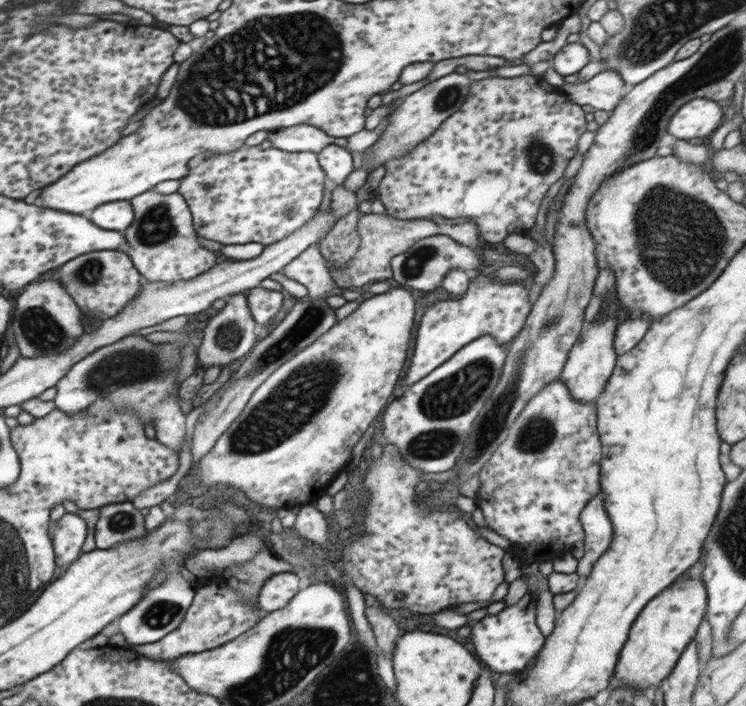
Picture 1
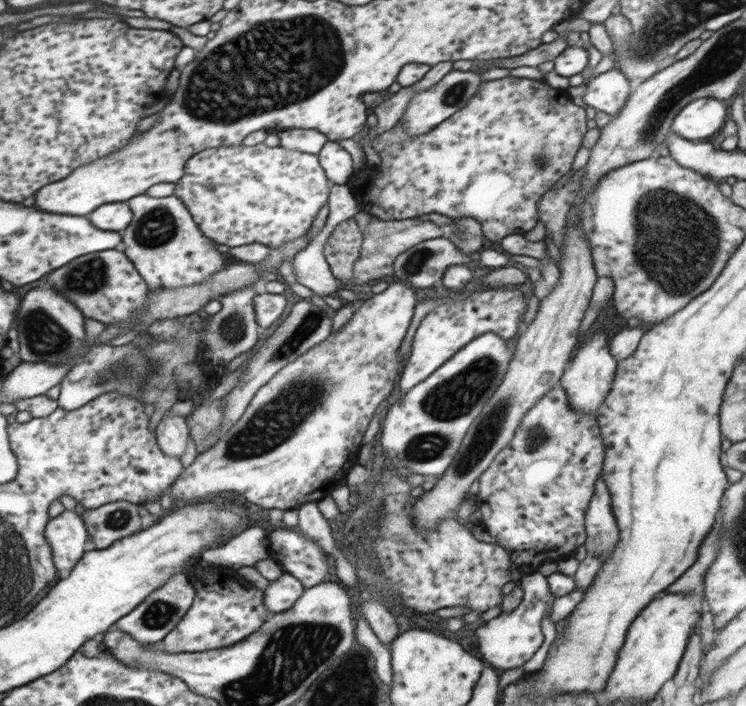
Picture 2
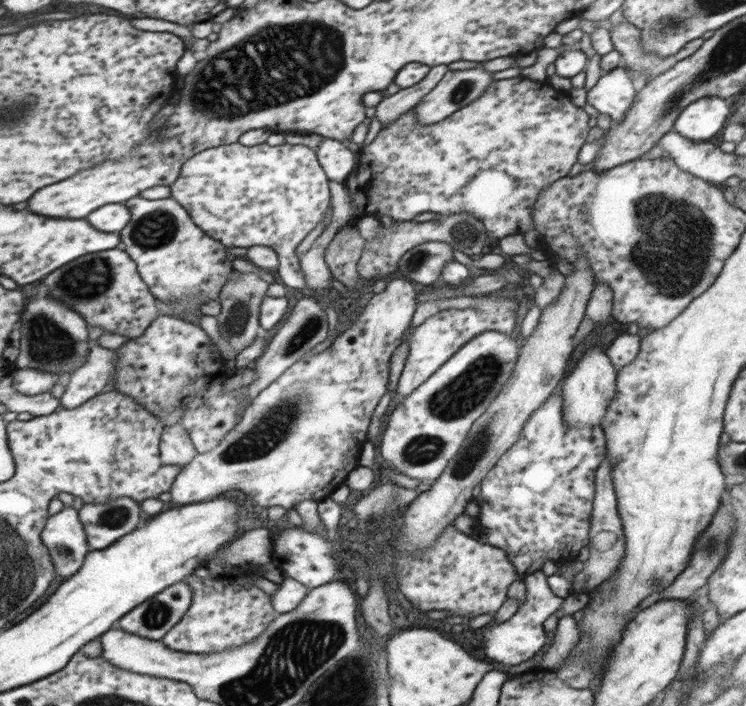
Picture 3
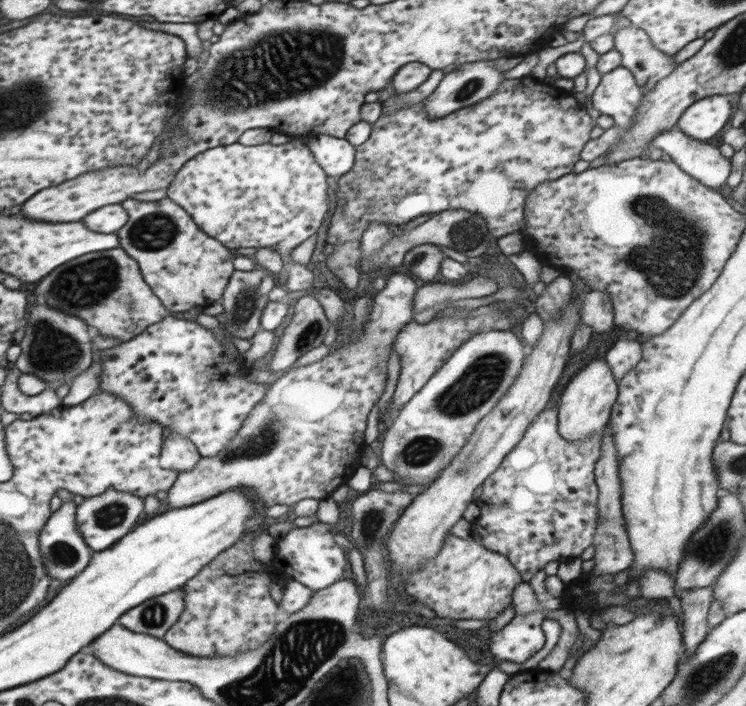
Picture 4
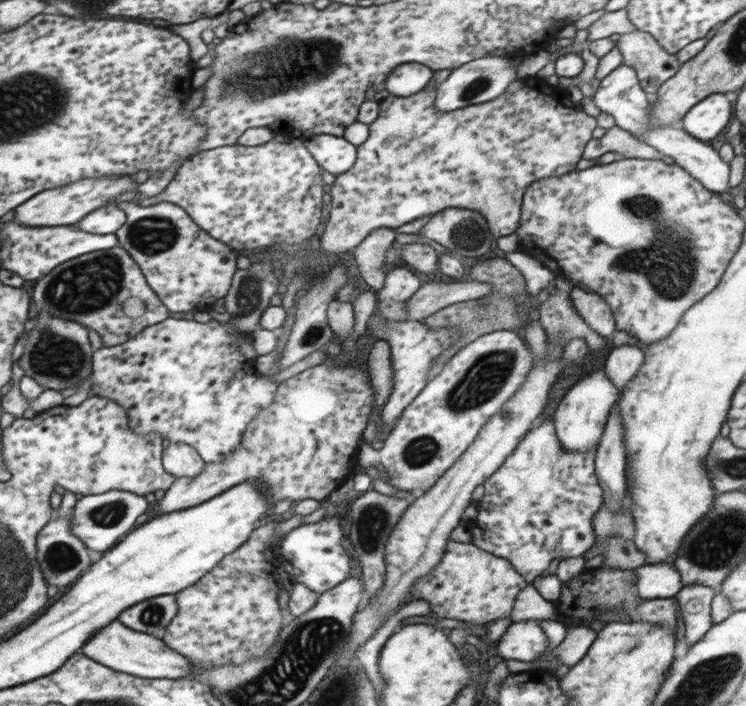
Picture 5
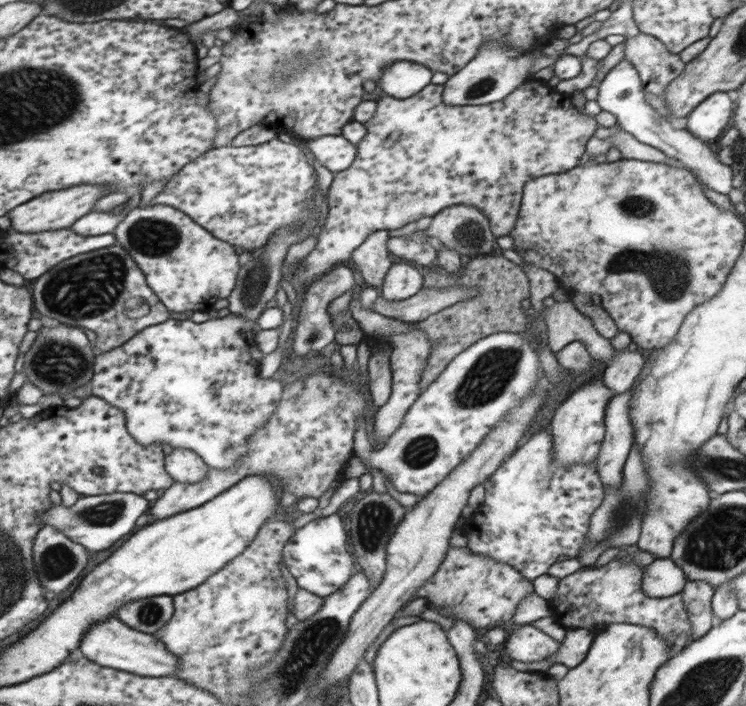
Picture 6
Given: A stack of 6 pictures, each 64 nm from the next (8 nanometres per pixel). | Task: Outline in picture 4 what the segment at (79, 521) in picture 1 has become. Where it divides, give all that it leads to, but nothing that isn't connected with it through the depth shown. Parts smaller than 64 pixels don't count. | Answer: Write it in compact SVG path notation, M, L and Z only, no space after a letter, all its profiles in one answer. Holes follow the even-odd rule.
M64 500L62 506L52 514L50 521L47 521L46 528L42 530L40 538L42 545L42 556L46 573L56 580L56 584L62 580L70 580L88 565L90 561L90 547L84 541L82 533L78 530L77 506L74 500Z

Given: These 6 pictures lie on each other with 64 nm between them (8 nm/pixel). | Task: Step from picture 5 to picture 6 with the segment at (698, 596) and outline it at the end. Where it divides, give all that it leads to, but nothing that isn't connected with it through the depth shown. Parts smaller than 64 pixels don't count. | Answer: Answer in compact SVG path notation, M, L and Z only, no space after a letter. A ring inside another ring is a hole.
M704 580L687 581L681 590L682 602L688 612L688 622L692 624L692 636L689 642L704 636L712 627L715 618L711 608L711 600L715 588Z

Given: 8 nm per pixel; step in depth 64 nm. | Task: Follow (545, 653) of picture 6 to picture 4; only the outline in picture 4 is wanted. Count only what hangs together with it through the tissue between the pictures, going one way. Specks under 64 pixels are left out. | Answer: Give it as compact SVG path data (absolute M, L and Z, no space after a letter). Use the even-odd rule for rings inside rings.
M542 609L518 613L518 622L510 621L500 630L491 633L490 652L500 661L526 662L536 654L545 643L545 634L541 624L546 620L546 613Z

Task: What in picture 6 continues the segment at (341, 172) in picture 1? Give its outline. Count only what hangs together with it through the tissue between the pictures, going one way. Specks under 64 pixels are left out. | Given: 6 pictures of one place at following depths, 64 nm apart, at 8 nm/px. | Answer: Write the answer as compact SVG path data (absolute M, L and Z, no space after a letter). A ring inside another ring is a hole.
M326 135L307 140L310 152L316 160L333 173L340 173L354 162L357 145L350 143L343 135Z

